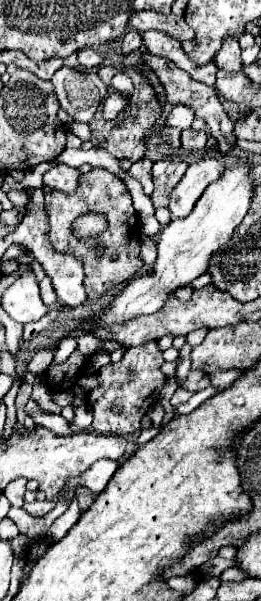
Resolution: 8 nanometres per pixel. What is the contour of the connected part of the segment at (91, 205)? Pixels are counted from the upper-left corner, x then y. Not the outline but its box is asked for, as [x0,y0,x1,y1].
[45,168,143,300]

